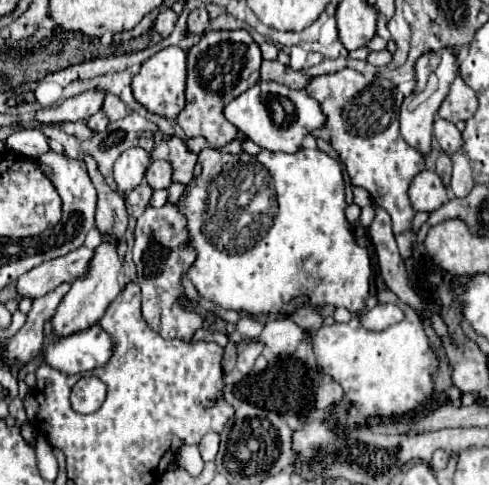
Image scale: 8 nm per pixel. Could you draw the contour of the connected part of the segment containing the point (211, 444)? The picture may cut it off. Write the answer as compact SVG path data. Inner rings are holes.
M210 432L210 434L206 434L206 438L202 438L202 442L198 444L198 448L200 448L200 454L202 454L202 460L214 460L214 456L216 456L216 452L218 452L218 442L220 442L220 438L218 438L218 434L214 434L214 432Z

